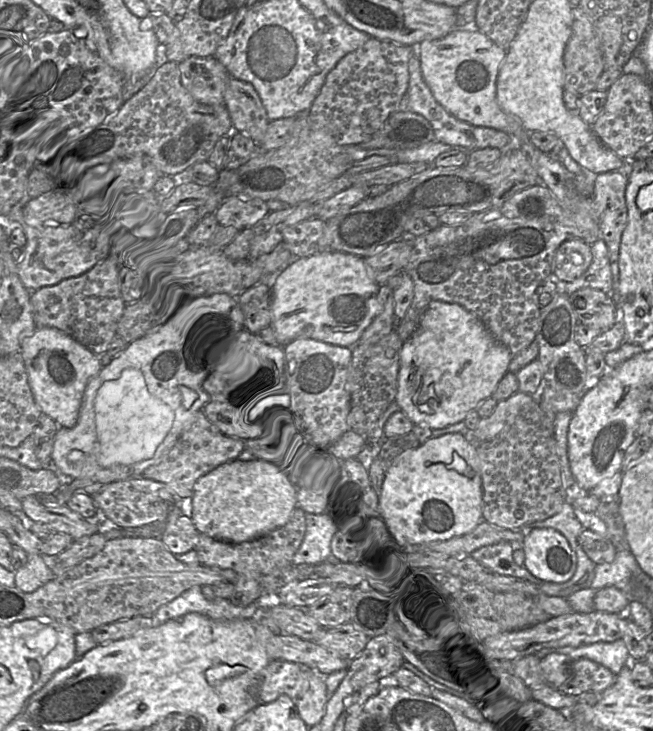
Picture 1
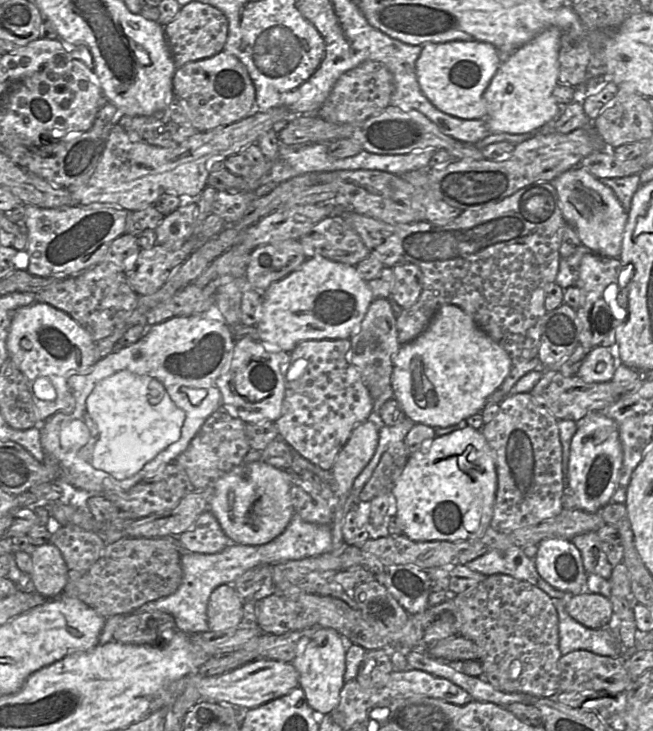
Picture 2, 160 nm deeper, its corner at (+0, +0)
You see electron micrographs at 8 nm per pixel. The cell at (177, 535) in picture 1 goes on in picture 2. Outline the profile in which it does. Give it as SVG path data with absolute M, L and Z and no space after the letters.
M210 511L202 513L189 530L176 537L176 541L182 551L201 554L218 553L231 544Z

